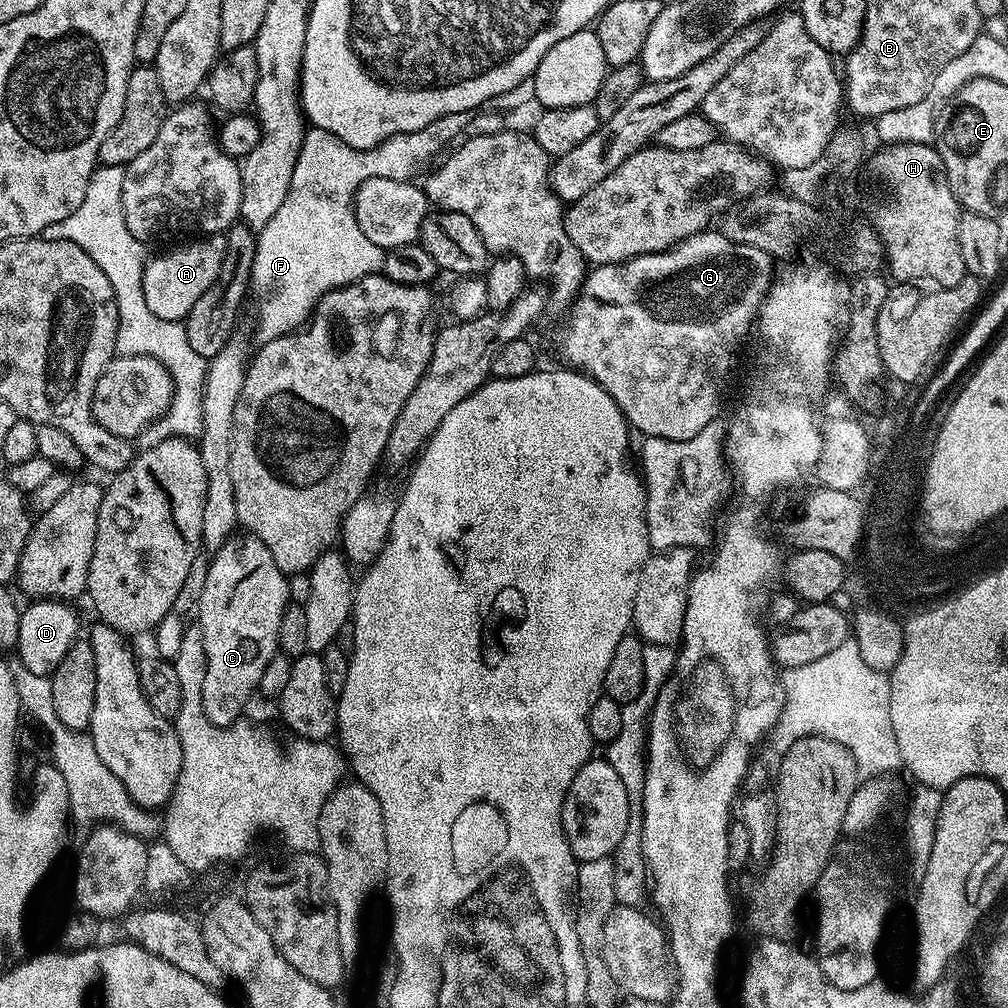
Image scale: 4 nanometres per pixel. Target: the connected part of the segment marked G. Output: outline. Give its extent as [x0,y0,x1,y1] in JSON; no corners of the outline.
[560,230,774,440]

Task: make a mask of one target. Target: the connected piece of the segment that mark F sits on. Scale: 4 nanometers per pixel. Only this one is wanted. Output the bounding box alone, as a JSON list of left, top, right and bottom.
[251,112,466,340]

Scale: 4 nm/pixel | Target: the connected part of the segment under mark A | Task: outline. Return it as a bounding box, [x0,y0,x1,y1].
[142,235,226,322]

